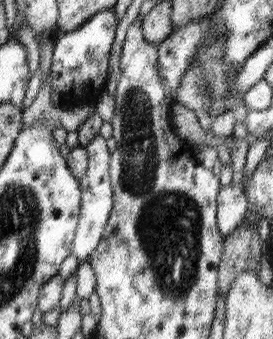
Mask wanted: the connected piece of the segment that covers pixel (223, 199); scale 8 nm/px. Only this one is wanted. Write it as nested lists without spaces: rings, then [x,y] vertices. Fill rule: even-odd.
[[[241,184],[221,187],[217,195],[216,219],[219,232],[225,237],[248,218],[248,198]]]

